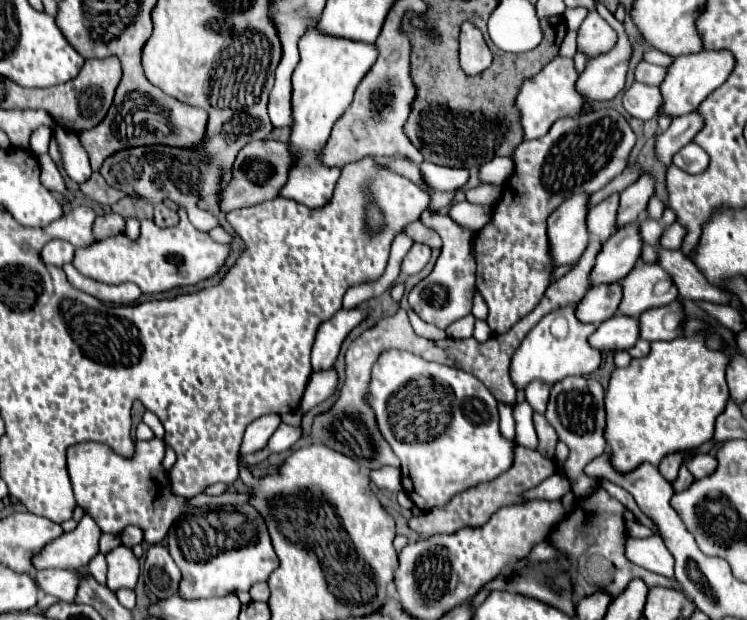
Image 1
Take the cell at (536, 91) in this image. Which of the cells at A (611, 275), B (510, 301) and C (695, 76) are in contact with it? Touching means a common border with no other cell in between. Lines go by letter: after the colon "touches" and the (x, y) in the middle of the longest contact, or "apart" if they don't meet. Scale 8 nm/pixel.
A: apart
B: touches (553, 123)
C: apart

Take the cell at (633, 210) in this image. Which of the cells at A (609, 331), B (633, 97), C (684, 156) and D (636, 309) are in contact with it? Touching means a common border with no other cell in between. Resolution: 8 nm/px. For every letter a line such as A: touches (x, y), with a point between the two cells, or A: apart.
A: apart
B: apart
C: apart
D: apart

